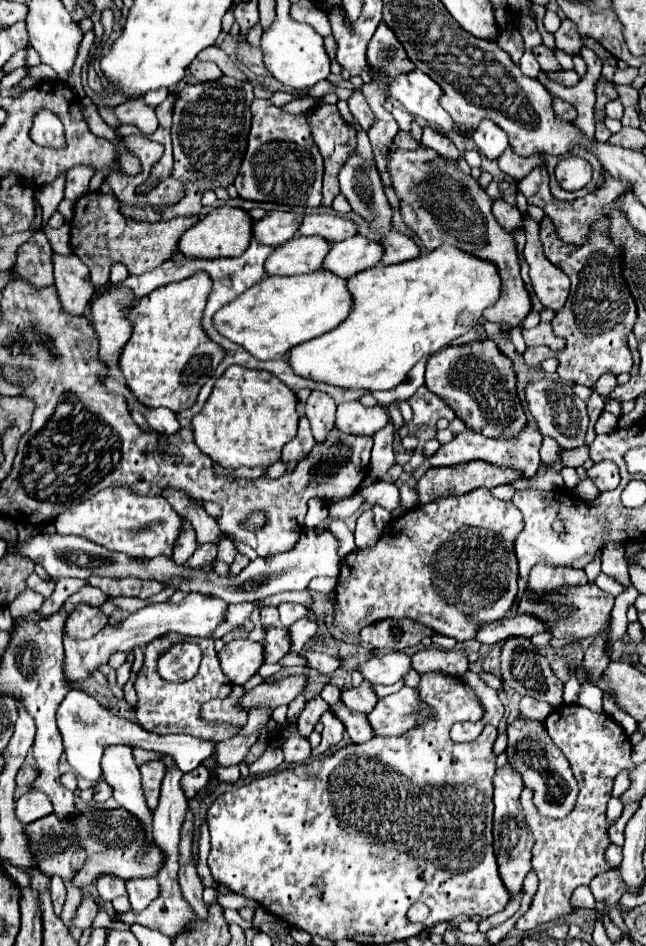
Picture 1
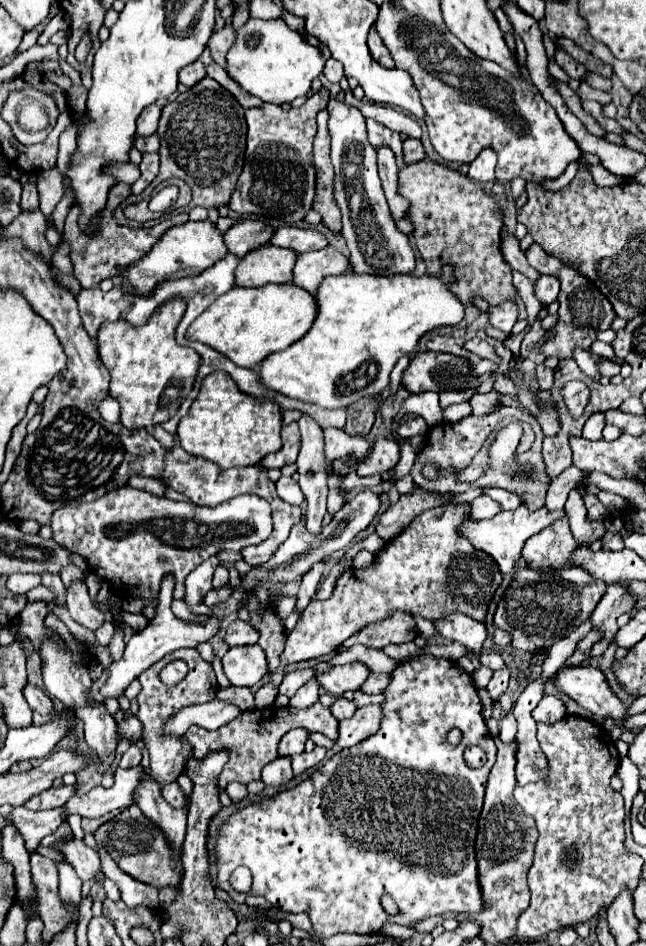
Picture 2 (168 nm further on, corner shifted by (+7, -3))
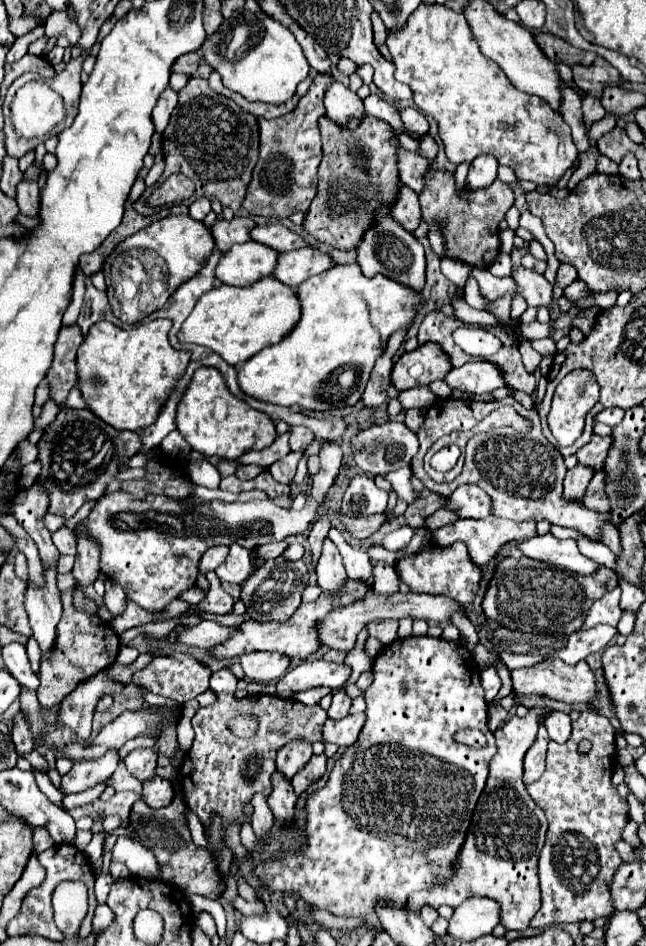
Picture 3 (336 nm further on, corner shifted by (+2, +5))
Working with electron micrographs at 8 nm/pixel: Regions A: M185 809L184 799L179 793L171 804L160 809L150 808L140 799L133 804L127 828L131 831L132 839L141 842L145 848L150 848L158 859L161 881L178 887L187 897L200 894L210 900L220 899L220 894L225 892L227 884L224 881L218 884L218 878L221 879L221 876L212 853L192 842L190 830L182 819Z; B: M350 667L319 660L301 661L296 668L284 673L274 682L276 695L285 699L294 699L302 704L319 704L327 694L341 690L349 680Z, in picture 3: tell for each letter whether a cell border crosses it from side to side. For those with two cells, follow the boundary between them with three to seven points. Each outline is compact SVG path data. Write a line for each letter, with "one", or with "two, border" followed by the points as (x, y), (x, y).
A: one
B: two, border (332, 691), (327, 686), (316, 686), (297, 691), (293, 696)

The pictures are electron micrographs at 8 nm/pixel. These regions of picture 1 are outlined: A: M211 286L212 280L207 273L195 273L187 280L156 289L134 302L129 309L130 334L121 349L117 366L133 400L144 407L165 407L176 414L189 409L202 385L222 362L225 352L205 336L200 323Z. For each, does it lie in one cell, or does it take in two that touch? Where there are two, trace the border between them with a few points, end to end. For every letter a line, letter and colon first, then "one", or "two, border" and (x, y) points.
A: one

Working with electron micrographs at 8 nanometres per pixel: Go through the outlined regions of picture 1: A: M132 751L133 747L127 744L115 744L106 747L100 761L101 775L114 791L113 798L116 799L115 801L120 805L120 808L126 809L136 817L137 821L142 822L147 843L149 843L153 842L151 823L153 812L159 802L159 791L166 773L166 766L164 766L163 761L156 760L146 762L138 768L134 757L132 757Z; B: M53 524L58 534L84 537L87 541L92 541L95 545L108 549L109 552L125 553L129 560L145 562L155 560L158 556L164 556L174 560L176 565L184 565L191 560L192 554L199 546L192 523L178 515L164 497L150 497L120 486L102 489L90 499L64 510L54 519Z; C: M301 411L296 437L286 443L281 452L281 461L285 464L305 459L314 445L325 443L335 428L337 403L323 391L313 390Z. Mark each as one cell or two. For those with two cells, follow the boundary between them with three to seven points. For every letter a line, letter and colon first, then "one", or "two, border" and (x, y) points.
A: two, border (139, 768), (140, 788), (145, 804), (153, 811)
B: two, border (183, 518), (182, 533), (174, 543), (171, 557)
C: two, border (302, 413), (307, 418), (312, 439), (315, 443)

